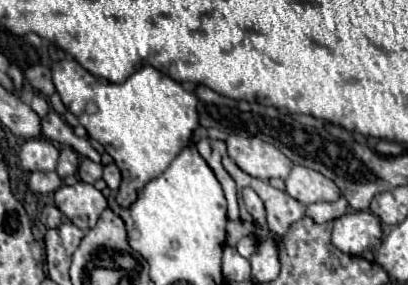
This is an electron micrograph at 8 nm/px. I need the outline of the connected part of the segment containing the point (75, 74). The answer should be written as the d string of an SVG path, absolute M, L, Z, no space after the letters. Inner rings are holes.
M62 60L54 62L52 78L64 106L80 120L90 138L98 140L118 164L122 184L116 200L122 208L128 208L138 198L138 192L170 166L190 144L190 136L198 126L196 96L152 66L136 70L122 84L112 84L92 76L76 60ZM88 102L98 106L94 114L86 112Z

